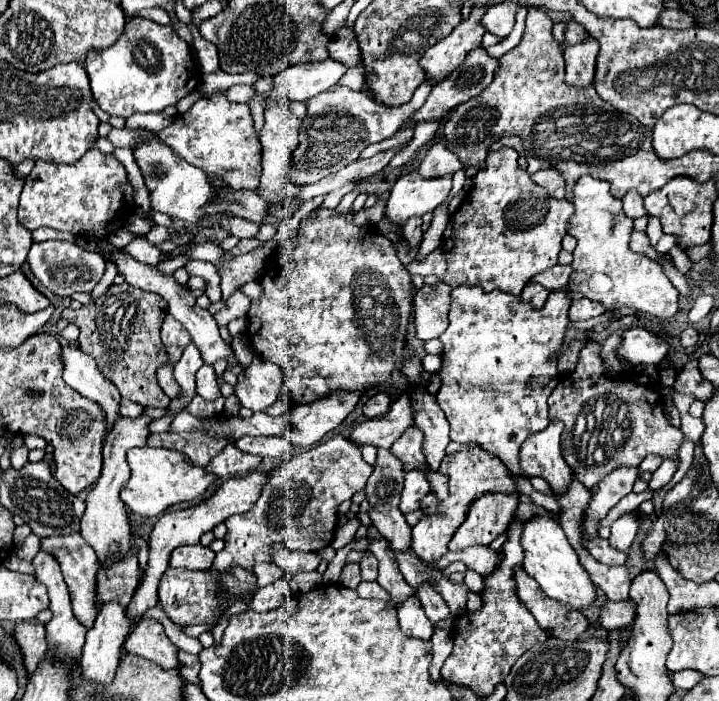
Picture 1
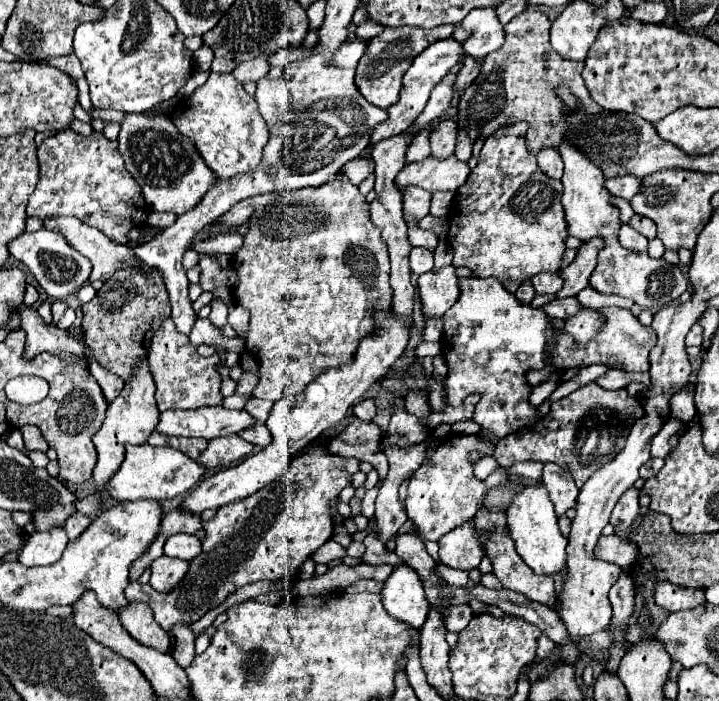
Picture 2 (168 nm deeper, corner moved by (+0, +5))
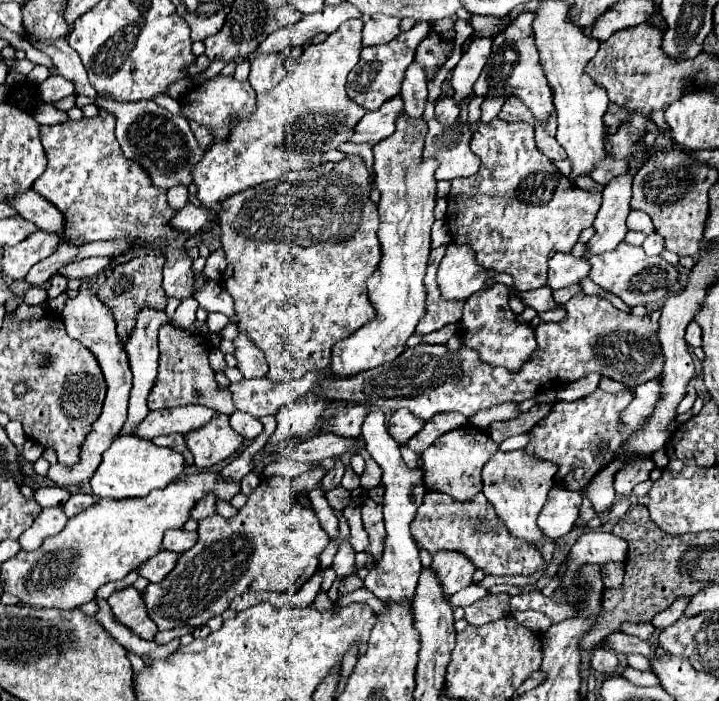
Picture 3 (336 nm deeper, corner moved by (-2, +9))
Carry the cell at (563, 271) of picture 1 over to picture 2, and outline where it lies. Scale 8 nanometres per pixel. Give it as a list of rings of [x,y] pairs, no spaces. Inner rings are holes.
[[[525,280],[525,282],[519,286],[519,290],[515,292],[516,298],[522,303],[530,303],[534,299],[535,295],[536,293],[533,285],[529,280]]]

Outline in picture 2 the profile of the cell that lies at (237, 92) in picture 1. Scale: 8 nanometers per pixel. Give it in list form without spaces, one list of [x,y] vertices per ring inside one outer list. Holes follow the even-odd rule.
[[[269,54],[267,56],[257,56],[245,64],[239,64],[235,70],[233,70],[233,76],[239,80],[239,82],[245,82],[245,80],[259,80],[261,76],[265,76],[269,72]]]

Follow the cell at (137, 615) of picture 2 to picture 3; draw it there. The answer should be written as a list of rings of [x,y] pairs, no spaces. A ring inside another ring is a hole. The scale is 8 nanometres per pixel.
[[[133,586],[111,594],[107,602],[113,608],[113,614],[125,626],[129,626],[135,634],[139,634],[143,640],[153,640],[157,636],[159,630],[153,624],[153,620],[149,618],[147,606],[145,606],[141,594]]]

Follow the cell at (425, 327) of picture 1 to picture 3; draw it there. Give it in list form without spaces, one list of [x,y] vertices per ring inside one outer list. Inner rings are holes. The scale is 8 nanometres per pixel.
[[[451,244],[437,270],[437,284],[445,300],[465,300],[481,288],[491,286],[495,280],[487,276],[487,270],[475,264],[475,256],[469,248]]]

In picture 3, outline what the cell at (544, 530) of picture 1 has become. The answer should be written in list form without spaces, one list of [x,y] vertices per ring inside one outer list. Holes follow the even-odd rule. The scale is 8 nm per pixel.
[[[523,448],[509,452],[498,450],[483,466],[483,472],[481,472],[483,494],[495,506],[499,520],[505,524],[511,536],[525,540],[533,548],[537,548],[537,542],[549,540],[547,536],[543,536],[541,528],[537,526],[537,518],[555,482],[555,472],[557,472],[555,464],[539,460],[533,454],[527,454]]]

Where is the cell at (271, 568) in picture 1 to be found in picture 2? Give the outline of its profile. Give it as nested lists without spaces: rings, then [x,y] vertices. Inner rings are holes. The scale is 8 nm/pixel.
[[[181,624],[181,626],[175,626],[173,632],[169,630],[169,638],[171,638],[171,654],[173,658],[177,660],[177,664],[181,668],[185,668],[193,658],[195,658],[195,636],[193,632],[189,630],[189,624]]]

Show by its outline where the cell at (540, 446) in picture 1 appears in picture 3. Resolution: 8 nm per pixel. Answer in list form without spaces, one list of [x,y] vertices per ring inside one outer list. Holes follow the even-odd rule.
[[[555,482],[547,500],[547,508],[543,508],[543,516],[539,516],[539,528],[543,528],[543,532],[547,532],[547,536],[553,540],[567,534],[577,520],[581,502],[581,492],[567,490],[561,482]]]

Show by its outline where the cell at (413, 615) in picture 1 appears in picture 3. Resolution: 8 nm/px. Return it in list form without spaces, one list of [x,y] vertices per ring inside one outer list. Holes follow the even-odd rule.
[[[371,408],[367,414],[367,420],[363,422],[363,432],[365,448],[371,454],[371,458],[381,466],[383,470],[383,486],[385,486],[385,502],[383,502],[383,514],[385,514],[385,550],[381,560],[371,568],[371,572],[365,578],[365,588],[371,590],[379,600],[387,604],[411,604],[417,582],[419,582],[419,572],[421,572],[421,562],[419,562],[419,550],[417,544],[413,542],[413,536],[409,532],[409,526],[415,518],[417,508],[423,504],[425,488],[423,488],[423,474],[419,470],[409,470],[407,464],[401,458],[399,444],[389,436],[387,426],[385,426],[385,416],[379,408]]]

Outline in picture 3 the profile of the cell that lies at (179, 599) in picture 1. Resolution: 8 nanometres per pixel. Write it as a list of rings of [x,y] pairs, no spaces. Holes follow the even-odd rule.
[[[161,550],[157,556],[153,556],[151,560],[147,560],[145,564],[141,564],[139,574],[143,578],[147,578],[149,582],[161,582],[175,568],[177,560],[179,560],[179,554]]]

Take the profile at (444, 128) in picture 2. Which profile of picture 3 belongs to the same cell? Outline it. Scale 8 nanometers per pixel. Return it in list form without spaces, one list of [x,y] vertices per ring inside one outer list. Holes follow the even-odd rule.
[[[443,96],[435,102],[435,120],[441,122],[443,126],[453,126],[459,118],[459,108],[455,106],[455,102],[449,96]]]

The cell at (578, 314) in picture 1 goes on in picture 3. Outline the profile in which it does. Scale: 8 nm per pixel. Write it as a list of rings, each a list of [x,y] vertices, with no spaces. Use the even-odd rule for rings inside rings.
[[[537,288],[537,290],[531,290],[531,292],[519,292],[517,294],[527,306],[535,308],[537,312],[547,312],[547,310],[555,310],[559,308],[559,304],[553,300],[551,296],[551,288]]]

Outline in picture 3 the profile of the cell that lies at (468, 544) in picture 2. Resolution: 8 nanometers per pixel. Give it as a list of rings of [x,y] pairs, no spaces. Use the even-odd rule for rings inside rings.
[[[455,550],[435,552],[431,568],[439,574],[443,582],[443,590],[449,596],[473,582],[471,578],[475,572],[475,564],[463,552],[455,552]]]

